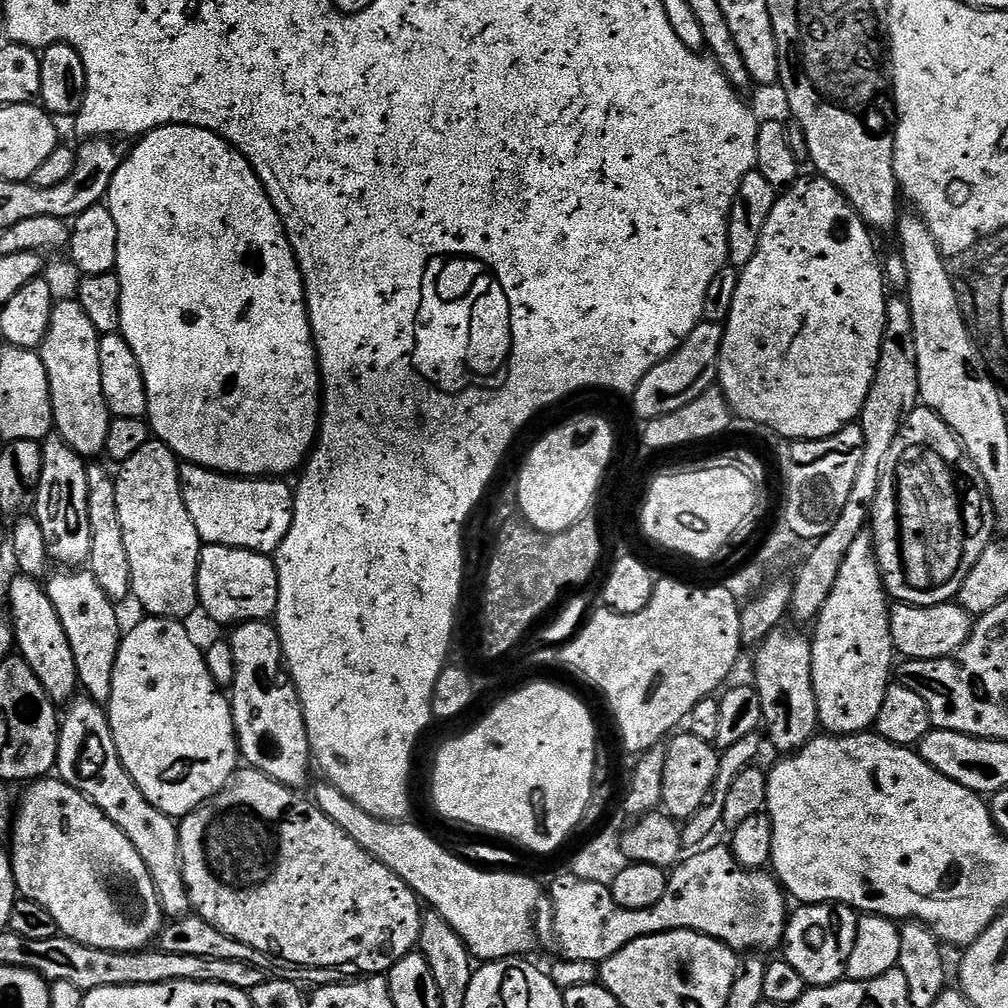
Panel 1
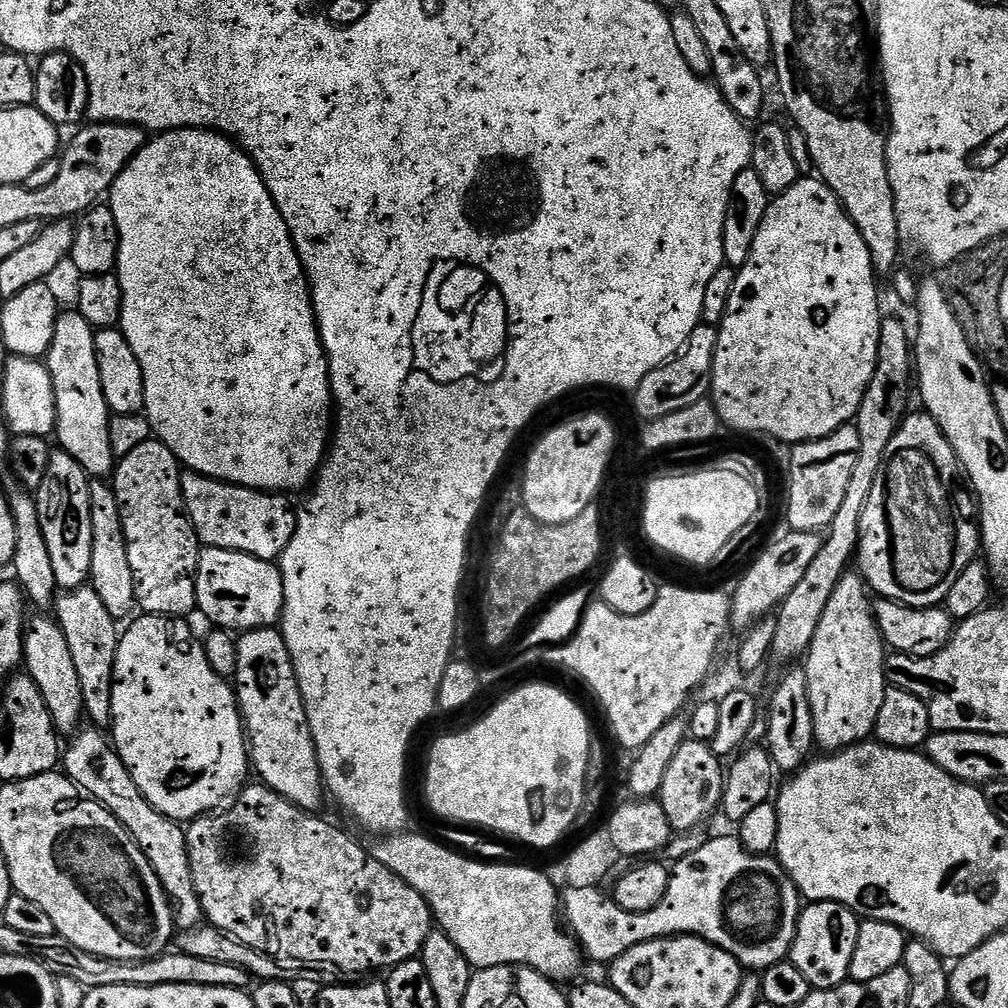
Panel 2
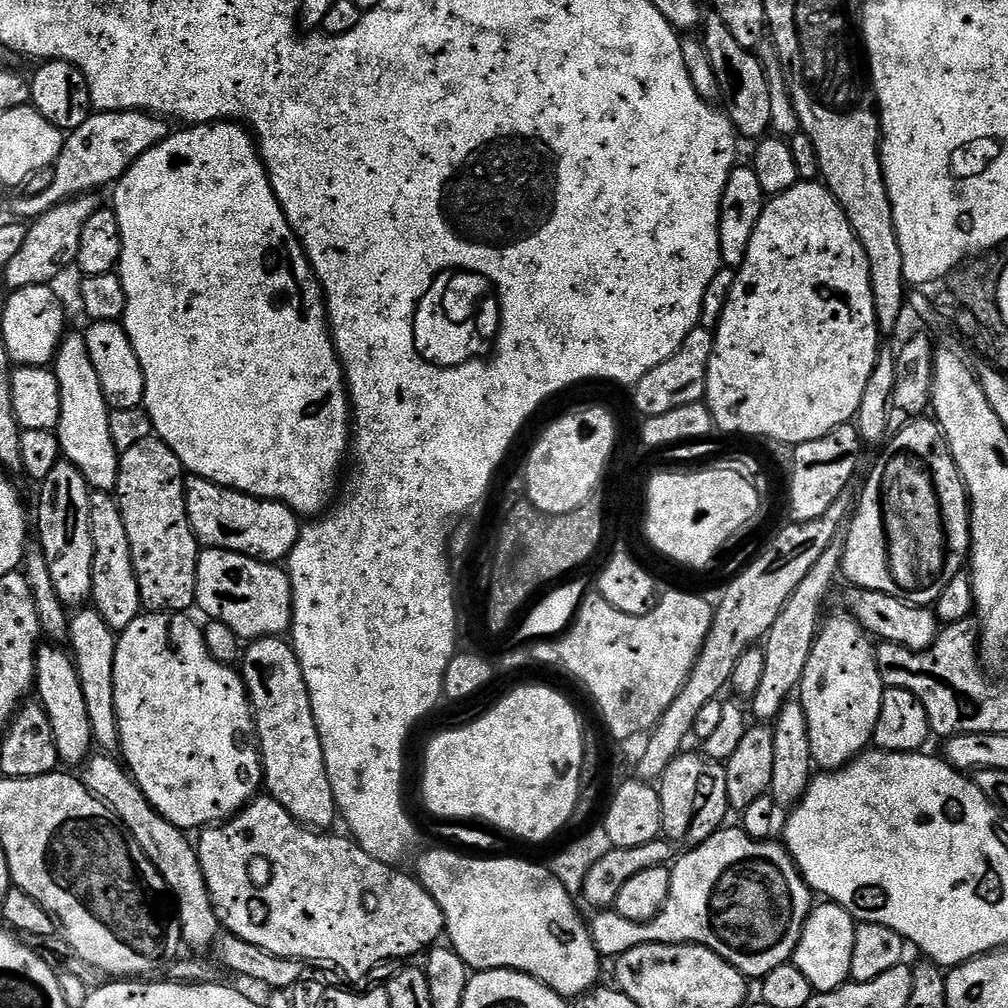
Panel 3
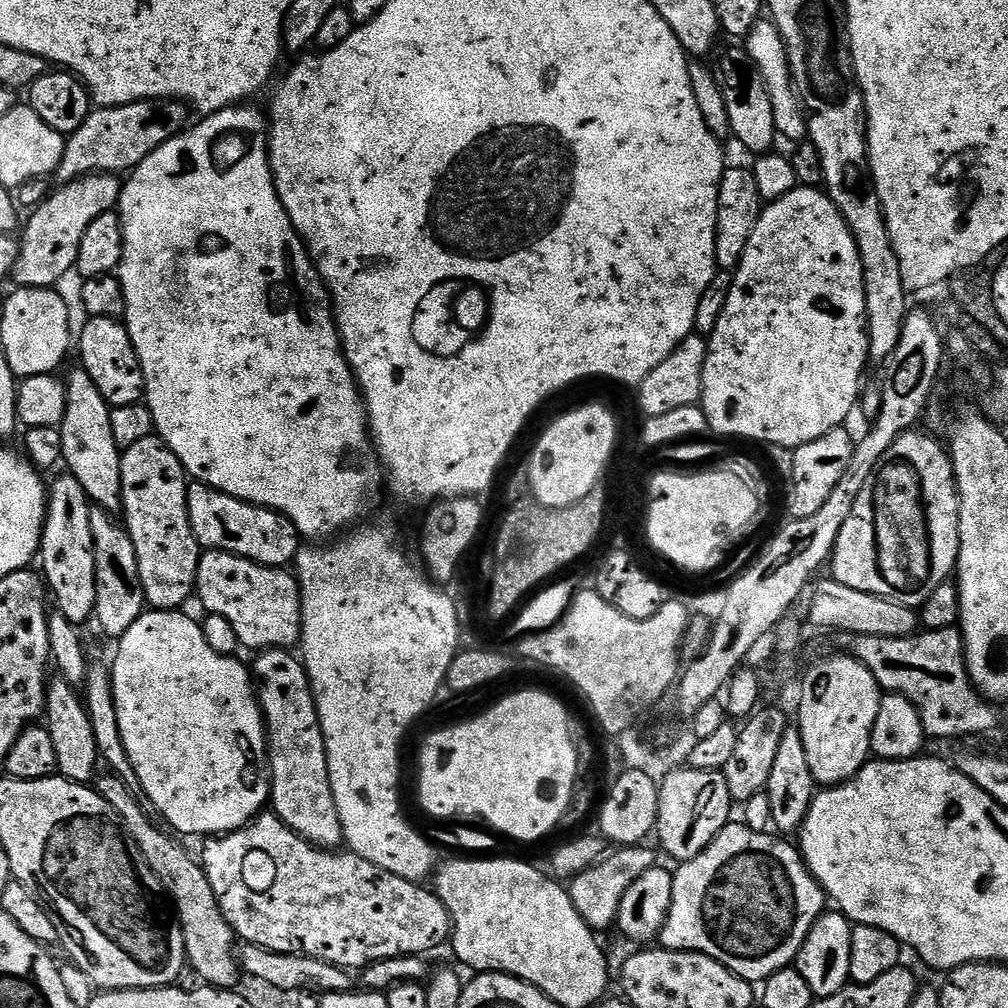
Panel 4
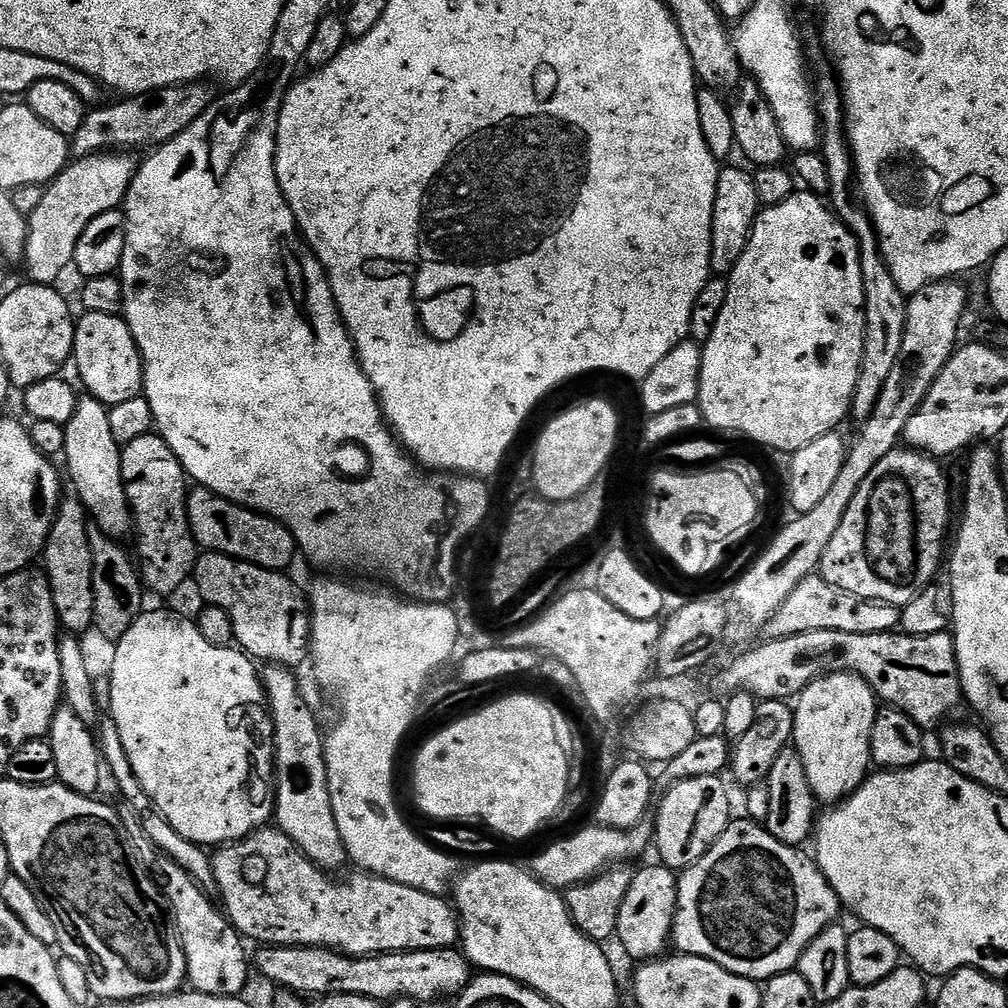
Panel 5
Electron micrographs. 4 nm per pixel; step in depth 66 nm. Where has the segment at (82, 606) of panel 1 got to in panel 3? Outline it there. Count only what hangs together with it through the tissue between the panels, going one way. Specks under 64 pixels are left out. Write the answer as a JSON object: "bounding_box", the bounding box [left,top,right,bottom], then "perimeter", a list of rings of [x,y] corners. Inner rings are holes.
{"bounding_box":[67,606,120,754],"perimeter":[[[84,606],[68,621],[67,643],[72,644],[70,655],[76,662],[78,682],[82,682],[82,694],[86,697],[86,711],[90,713],[90,730],[95,747],[104,754],[120,752],[120,731],[114,706],[114,658],[117,633],[97,614],[95,608]]]}

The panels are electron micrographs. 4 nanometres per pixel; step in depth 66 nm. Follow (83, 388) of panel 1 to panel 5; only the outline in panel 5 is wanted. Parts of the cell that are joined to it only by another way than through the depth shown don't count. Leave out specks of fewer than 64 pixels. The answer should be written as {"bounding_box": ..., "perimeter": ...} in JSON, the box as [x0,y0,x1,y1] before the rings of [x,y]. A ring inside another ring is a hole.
{"bounding_box":[62,395,133,538],"perimeter":[[[85,395],[77,399],[74,418],[64,425],[66,446],[62,457],[68,463],[68,476],[72,479],[75,499],[84,505],[91,523],[96,524],[107,536],[124,538],[133,531],[132,508],[128,505],[124,479],[122,478],[122,462],[120,453],[122,445],[114,442],[114,433],[110,431],[108,408]]]}

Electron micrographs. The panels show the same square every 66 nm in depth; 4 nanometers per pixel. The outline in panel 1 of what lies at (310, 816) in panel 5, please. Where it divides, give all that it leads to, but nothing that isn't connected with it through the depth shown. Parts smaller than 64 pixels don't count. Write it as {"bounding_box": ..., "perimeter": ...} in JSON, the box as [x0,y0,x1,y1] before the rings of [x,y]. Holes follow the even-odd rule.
{"bounding_box":[230,620,313,789],"perimeter":[[[262,620],[237,624],[231,629],[234,654],[234,682],[230,689],[236,742],[243,763],[274,778],[282,786],[303,789],[308,771],[313,771],[312,747],[306,734],[306,722],[300,699],[288,675],[284,651],[275,627]]]}

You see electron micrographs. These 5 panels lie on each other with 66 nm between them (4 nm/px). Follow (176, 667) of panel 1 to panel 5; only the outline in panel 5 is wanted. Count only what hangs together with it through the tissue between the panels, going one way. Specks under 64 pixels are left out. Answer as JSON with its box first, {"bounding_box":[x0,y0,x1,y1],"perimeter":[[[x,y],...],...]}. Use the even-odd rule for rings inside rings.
{"bounding_box":[110,611,276,846],"perimeter":[[[145,611],[132,625],[126,634],[115,641],[116,653],[112,656],[112,712],[110,718],[118,726],[118,735],[122,737],[122,746],[126,746],[126,754],[130,754],[130,766],[134,766],[134,774],[138,774],[138,782],[142,782],[142,790],[154,802],[154,806],[190,842],[201,846],[216,844],[234,844],[238,840],[259,832],[273,819],[276,811],[276,731],[272,725],[272,714],[268,711],[268,696],[264,692],[264,681],[261,673],[256,672],[257,661],[247,652],[236,646],[223,648],[214,646],[214,642],[206,642],[202,638],[200,628],[191,619],[175,616],[172,612]]]}

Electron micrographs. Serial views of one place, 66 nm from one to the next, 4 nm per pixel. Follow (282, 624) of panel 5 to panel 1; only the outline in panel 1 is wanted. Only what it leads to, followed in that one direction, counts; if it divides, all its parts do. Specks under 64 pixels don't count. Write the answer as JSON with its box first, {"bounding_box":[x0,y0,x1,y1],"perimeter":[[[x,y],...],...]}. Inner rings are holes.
{"bounding_box":[198,544,278,626],"perimeter":[[[204,544],[198,562],[198,594],[199,607],[205,608],[209,618],[220,624],[235,626],[251,620],[271,621],[278,606],[276,561],[263,552]]]}

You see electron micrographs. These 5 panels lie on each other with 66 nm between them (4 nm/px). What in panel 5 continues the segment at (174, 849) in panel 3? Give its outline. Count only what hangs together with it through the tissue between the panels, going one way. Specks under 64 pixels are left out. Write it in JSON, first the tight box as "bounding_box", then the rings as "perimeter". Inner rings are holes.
{"bounding_box":[126,814,250,997],"perimeter":[[[135,814],[129,817],[126,820],[128,837],[147,866],[152,881],[160,887],[160,893],[165,896],[169,908],[172,909],[172,918],[176,921],[176,932],[180,936],[180,945],[186,958],[187,983],[202,994],[239,997],[250,973],[250,952],[244,949],[245,941],[218,907],[217,901],[212,901],[208,897],[211,895],[201,888],[190,873],[161,852],[146,836],[140,817]]]}

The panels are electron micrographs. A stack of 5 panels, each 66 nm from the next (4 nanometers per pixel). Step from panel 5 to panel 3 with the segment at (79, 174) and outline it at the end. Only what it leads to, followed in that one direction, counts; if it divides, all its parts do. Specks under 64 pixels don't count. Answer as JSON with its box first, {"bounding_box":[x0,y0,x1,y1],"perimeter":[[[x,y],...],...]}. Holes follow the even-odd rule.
{"bounding_box":[2,194,98,290],"perimeter":[[[92,194],[76,196],[72,200],[65,200],[63,204],[54,206],[46,214],[37,216],[28,224],[26,242],[22,242],[22,250],[14,254],[13,260],[2,269],[4,284],[8,290],[51,285],[52,279],[63,270],[67,264],[71,265],[78,254],[78,242],[82,238],[82,226],[90,222],[90,218],[98,207],[97,197]]]}

